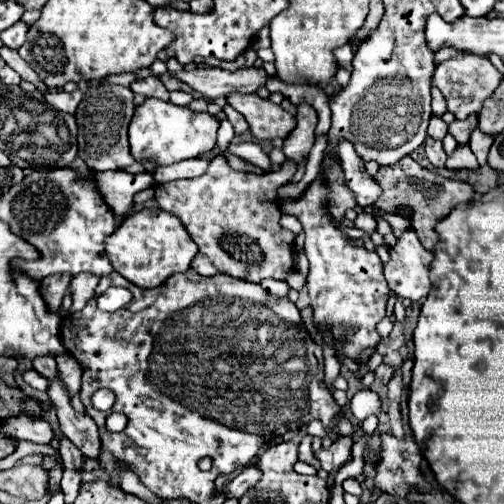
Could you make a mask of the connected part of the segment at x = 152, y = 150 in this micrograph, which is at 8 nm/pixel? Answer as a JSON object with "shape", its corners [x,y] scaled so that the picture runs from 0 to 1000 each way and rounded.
{"shape":[[[290,196],[278,212],[270,212],[254,252],[262,308],[274,323],[302,327],[341,327],[361,315],[397,312],[429,288],[433,248],[433,236],[417,224],[385,224],[373,212],[353,212],[337,200]]]}

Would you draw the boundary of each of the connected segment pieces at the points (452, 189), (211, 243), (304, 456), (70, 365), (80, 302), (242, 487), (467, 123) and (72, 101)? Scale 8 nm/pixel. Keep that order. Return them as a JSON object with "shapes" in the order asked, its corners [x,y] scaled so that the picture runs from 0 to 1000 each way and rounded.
{"shapes":[[[[802,312],[782,327],[754,331],[754,339],[746,343],[742,355],[750,355],[754,371],[762,375],[758,395],[750,395],[746,411],[754,411],[766,423],[782,423],[794,411],[813,411],[817,415],[817,450],[821,450],[833,482],[853,498],[861,498],[861,490],[869,482],[865,442],[873,435],[881,435],[909,403],[933,403],[940,391],[940,375],[929,363],[881,355],[881,351],[833,331],[817,312]]],[[[444,308],[417,315],[405,347],[357,355],[310,371],[310,403],[317,415],[349,427],[373,466],[393,486],[393,506],[381,514],[381,534],[401,550],[448,542],[456,550],[516,562],[520,554],[556,554],[583,538],[583,462],[556,450],[552,371],[571,363],[587,343],[587,323],[563,319],[544,343],[480,343],[456,331]]],[[[607,863],[603,871],[599,871],[599,879],[595,879],[595,891],[591,891],[591,907],[595,907],[595,915],[607,915],[607,919],[615,919],[615,923],[623,923],[627,931],[635,931],[635,919],[631,919],[631,911],[623,907],[623,899],[619,899],[619,891],[615,891],[615,883],[619,883],[619,863]]],[[[119,704],[111,712],[113,728],[119,732],[119,752],[127,752],[131,768],[139,768],[139,784],[147,784],[159,772],[159,748],[163,748],[163,728],[155,724],[151,712],[135,704]]],[[[151,546],[139,562],[139,577],[143,577],[143,609],[139,621],[159,617],[183,589],[187,589],[187,573],[194,565],[194,550],[190,546]]],[[[492,923],[484,927],[448,966],[448,986],[480,986],[492,970],[500,970],[520,946],[520,935],[512,931],[512,923]]],[[[933,228],[921,240],[901,240],[889,252],[889,264],[909,280],[909,288],[929,288],[933,284],[933,264],[944,256],[944,248],[948,248],[948,232]]],[[[151,177],[151,181],[143,181],[143,185],[131,185],[131,181],[91,185],[91,188],[87,188],[87,196],[91,196],[91,204],[99,204],[107,216],[147,228],[147,220],[151,220],[155,204],[163,200],[163,188],[167,188],[167,181]]]]}

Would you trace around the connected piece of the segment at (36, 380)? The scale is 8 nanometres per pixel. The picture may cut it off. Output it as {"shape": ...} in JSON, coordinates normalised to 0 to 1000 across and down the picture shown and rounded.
{"shape":[[[60,732],[60,736],[48,740],[48,756],[52,756],[60,768],[75,772],[75,776],[91,776],[91,752],[87,752],[75,736],[67,736],[67,732]]]}

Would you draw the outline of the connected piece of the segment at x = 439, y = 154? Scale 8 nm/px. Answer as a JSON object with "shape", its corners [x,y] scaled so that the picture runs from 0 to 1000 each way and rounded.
{"shape":[[[845,276],[845,312],[853,315],[853,323],[869,335],[881,335],[881,323],[885,323],[885,304],[877,296],[877,280],[857,280],[857,276]]]}

